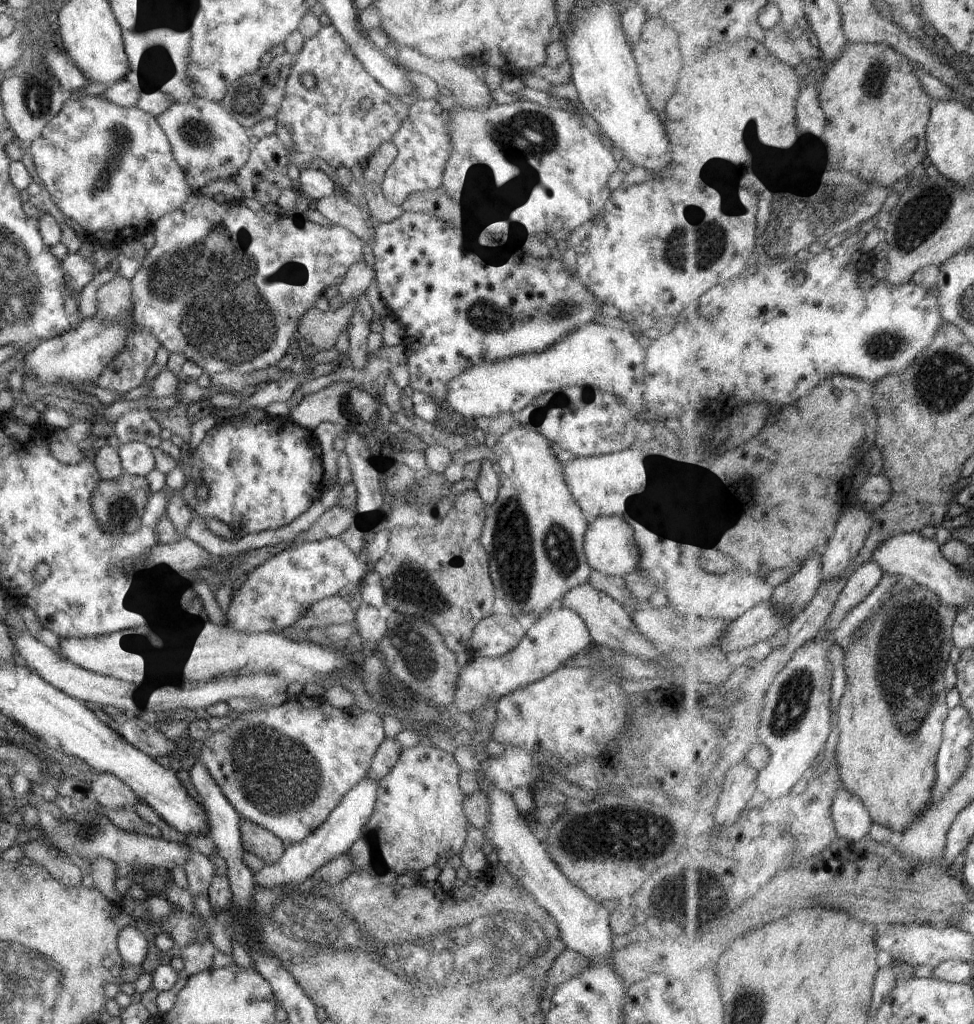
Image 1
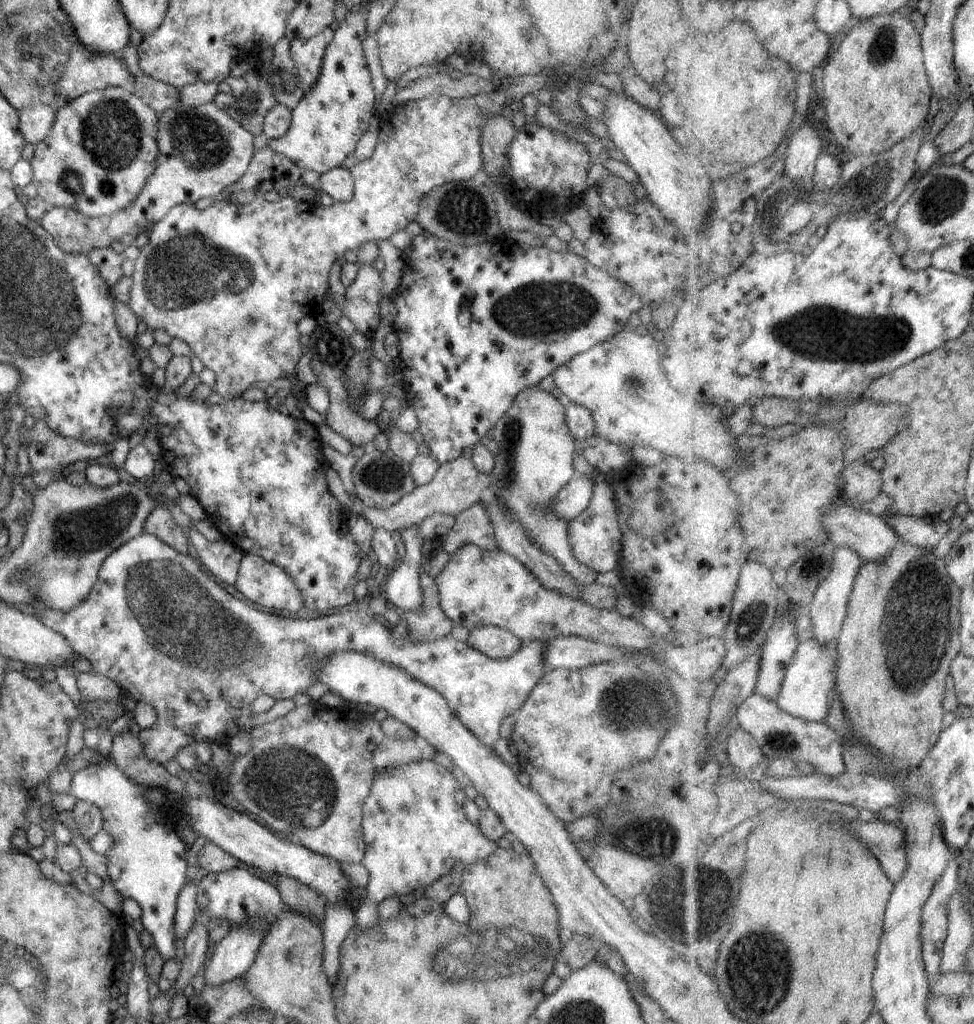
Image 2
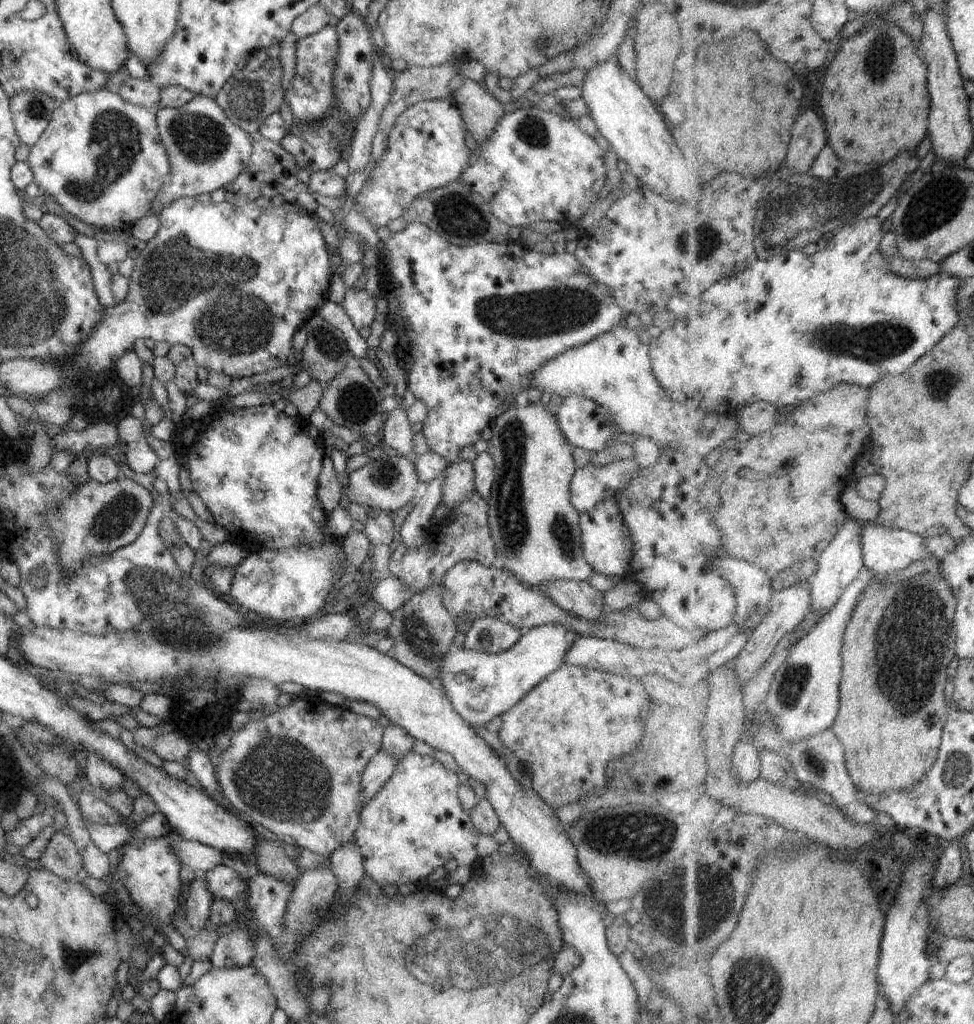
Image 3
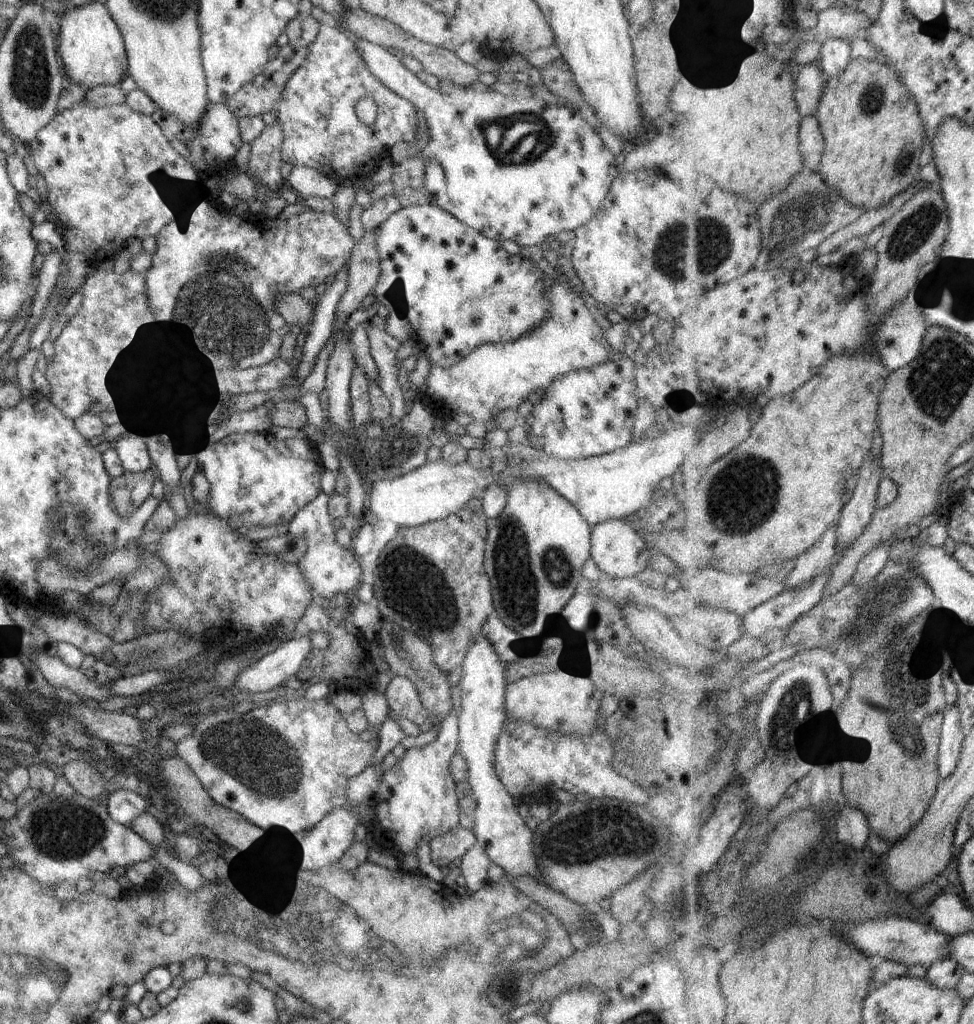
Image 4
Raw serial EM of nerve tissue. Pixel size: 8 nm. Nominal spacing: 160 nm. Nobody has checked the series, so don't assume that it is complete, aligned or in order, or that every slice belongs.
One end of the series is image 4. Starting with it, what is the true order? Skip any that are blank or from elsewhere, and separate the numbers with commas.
4, 1, 3, 2

